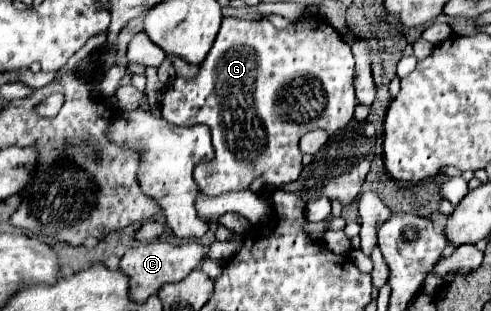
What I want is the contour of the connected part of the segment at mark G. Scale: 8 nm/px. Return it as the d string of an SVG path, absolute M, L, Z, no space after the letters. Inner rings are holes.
M322 17L310 21L296 21L286 29L276 29L268 19L244 21L224 19L218 37L206 55L196 79L174 79L164 93L162 117L178 127L206 125L212 131L212 145L216 159L196 167L196 183L200 191L216 197L230 191L246 191L252 181L262 177L270 187L284 187L296 181L302 173L302 155L298 141L304 133L324 129L334 133L346 127L354 115L354 57L350 45L342 41L340 33Z

